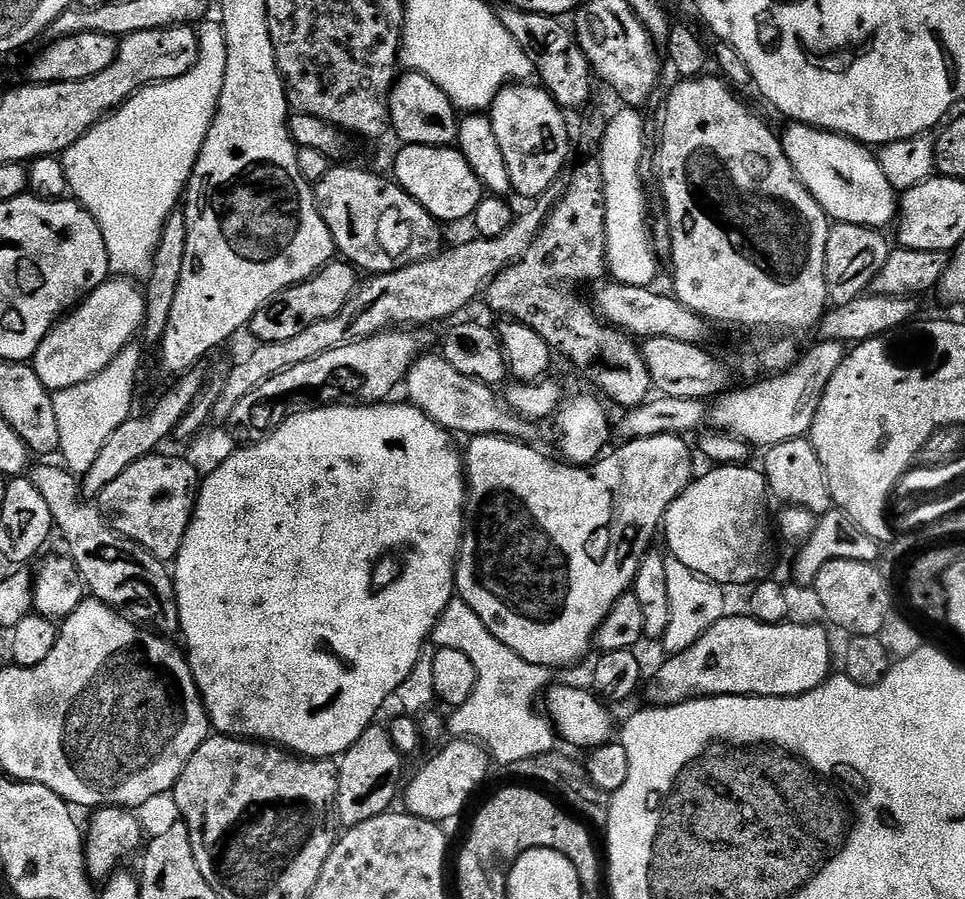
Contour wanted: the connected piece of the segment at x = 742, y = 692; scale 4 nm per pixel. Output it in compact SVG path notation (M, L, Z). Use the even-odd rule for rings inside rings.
M726 614L696 637L694 646L667 657L656 677L647 681L647 703L665 708L702 696L801 696L814 690L833 671L829 629L792 623L763 624L747 614Z

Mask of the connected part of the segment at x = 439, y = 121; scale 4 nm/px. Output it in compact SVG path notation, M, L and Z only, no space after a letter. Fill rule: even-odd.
M405 71L397 79L395 87L388 95L388 115L390 128L401 136L404 144L421 144L442 148L455 145L456 131L460 125L458 110L450 102L450 98L430 78L421 72Z

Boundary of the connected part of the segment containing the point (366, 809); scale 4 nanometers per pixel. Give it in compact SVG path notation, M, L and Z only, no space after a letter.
M373 722L354 742L354 746L349 752L344 753L338 760L338 790L336 791L336 818L345 829L358 826L362 822L370 822L370 818L378 818L383 812L389 811L392 804L397 803L398 793L402 788L402 779L400 775L404 772L405 757L400 755L400 751L394 746L390 738L387 727L380 722Z

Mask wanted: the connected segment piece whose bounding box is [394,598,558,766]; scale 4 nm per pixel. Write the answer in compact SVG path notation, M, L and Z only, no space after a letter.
M459 598L452 599L446 606L442 618L438 618L434 626L430 640L425 641L414 670L410 670L410 678L406 678L406 682L402 682L402 686L396 691L394 700L395 703L400 703L401 713L416 714L419 710L420 684L424 690L431 690L434 686L436 649L462 650L462 654L466 654L466 658L474 662L476 685L474 694L470 694L468 701L447 717L447 731L453 737L467 738L483 744L489 757L504 766L537 760L539 756L544 756L557 747L558 737L552 721L543 711L536 712L536 699L539 696L541 699L553 683L553 673L549 669L534 662L526 662L526 658L514 654L510 646L498 642L498 638L494 638L494 634L486 630L482 618L478 618L478 614L474 614L474 610L470 610L470 606L466 606L466 602Z

